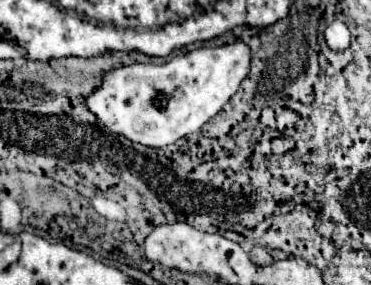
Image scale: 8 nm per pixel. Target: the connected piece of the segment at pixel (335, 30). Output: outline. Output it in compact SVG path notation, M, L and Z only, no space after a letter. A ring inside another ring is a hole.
M333 21L324 31L325 41L331 51L345 51L349 47L351 35L343 21Z

